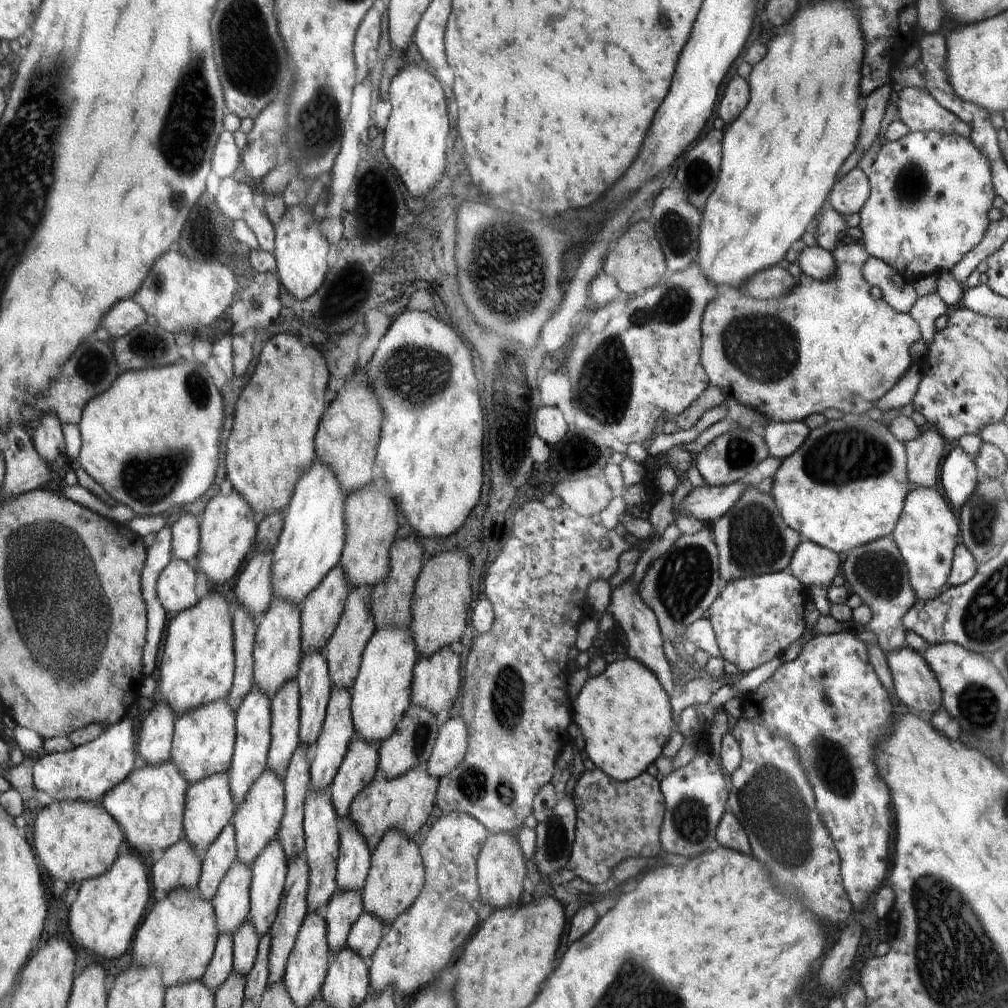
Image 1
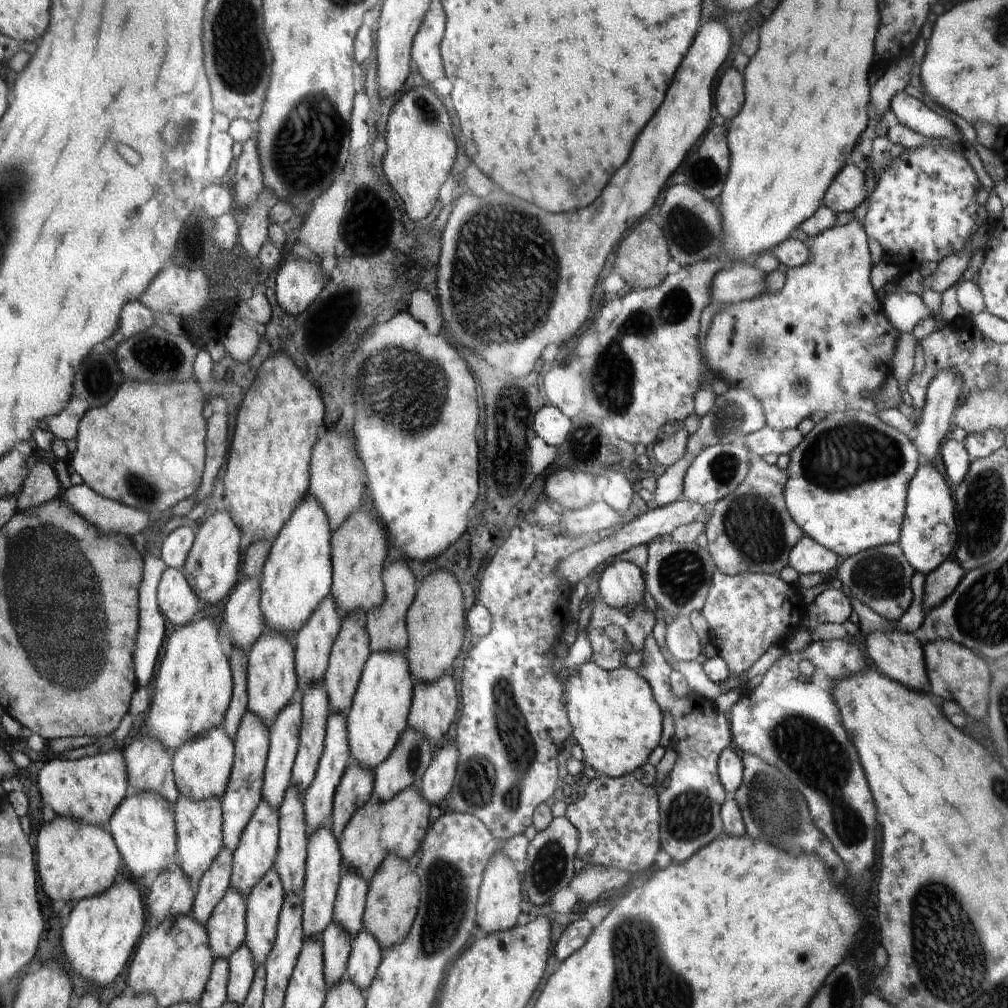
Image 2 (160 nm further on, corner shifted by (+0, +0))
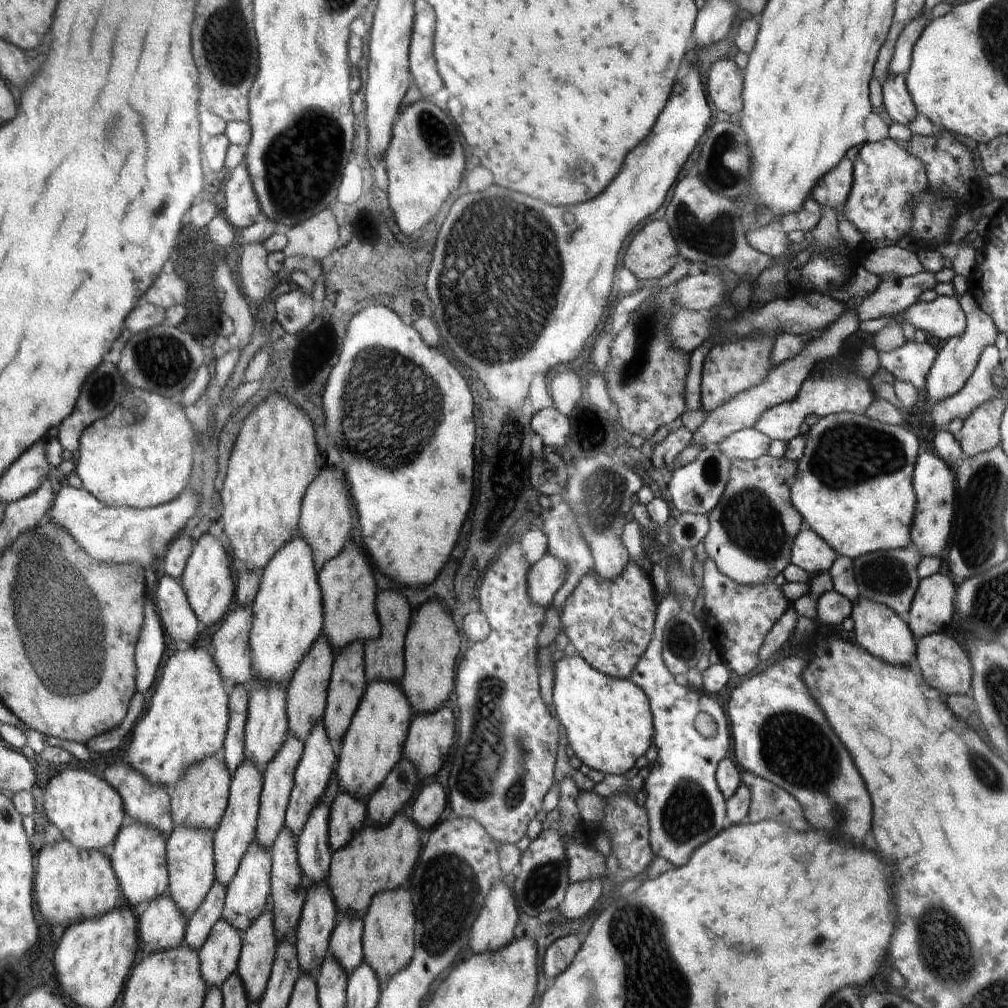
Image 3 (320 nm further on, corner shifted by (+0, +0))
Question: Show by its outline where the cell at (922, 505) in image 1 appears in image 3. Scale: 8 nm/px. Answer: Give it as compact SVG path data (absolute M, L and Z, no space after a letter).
M921 450L913 470L913 489L916 497L916 514L911 530L912 543L924 555L938 555L946 548L954 516L956 485L954 471L936 453Z

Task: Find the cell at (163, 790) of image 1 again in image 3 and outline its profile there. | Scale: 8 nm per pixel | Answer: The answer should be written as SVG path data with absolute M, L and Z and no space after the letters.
M130 819L122 826L119 837L107 853L120 880L120 890L128 900L127 905L137 907L142 902L150 902L168 893L170 872L167 870L167 841L160 834L160 830L148 828Z

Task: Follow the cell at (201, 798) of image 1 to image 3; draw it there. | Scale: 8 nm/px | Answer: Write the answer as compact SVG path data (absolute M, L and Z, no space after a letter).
M174 827L166 841L167 870L170 872L168 896L179 906L184 916L189 917L202 906L218 880L215 875L214 831Z

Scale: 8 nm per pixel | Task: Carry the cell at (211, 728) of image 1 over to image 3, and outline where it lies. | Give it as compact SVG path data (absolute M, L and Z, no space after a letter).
M221 754L208 757L198 765L192 765L174 789L168 791L171 798L173 826L205 831L218 829L230 802L231 775Z

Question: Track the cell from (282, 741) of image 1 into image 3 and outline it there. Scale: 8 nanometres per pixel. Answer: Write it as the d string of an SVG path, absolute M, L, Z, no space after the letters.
M289 732L288 738L284 746L281 747L280 752L262 769L262 804L259 806L259 824L255 841L259 841L259 845L265 847L267 850L270 850L278 833L285 827L285 812L287 811L291 790L294 784L294 773L302 753L302 742L296 739L292 732Z

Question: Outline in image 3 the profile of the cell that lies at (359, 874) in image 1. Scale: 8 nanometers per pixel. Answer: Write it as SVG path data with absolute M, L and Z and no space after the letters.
M343 917L336 925L331 938L331 953L339 967L350 978L363 964L363 920Z

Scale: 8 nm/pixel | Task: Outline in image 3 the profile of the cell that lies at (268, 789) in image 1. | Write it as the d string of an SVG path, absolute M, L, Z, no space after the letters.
M254 841L248 848L239 870L230 885L227 886L225 903L221 918L235 926L241 933L252 926L266 910L271 896L271 853L265 847L261 847L259 841Z

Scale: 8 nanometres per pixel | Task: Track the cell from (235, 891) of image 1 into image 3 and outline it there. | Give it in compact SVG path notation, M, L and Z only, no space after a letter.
M218 920L199 950L202 975L208 988L221 988L228 976L236 973L242 948L242 933L226 920Z

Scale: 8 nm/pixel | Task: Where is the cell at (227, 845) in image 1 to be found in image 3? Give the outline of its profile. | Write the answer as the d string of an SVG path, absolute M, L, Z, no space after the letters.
M216 880L202 906L187 918L186 941L194 950L202 948L210 930L221 919L226 893L227 887Z

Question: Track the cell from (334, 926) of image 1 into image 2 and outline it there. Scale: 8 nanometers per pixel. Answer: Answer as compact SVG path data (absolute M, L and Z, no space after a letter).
M331 922L320 942L323 947L323 973L328 990L346 978L346 965L351 951L351 938L347 932Z

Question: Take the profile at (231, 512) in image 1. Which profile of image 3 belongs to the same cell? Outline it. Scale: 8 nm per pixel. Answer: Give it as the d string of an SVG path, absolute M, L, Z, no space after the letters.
M205 533L198 540L199 544L192 551L190 560L187 562L186 572L181 578L181 585L184 590L188 590L188 602L192 602L195 614L200 614L200 620L204 622L204 626L212 626L216 622L220 622L226 612L232 606L234 600L234 580L232 580L232 572L230 572L230 560L228 554L224 552L224 548L210 536Z

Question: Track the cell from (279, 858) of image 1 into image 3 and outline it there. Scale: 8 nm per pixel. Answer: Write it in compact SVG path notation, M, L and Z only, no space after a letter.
M271 898L260 918L242 933L242 943L236 973L243 982L249 1002L259 1002L270 978L278 943L271 913Z

